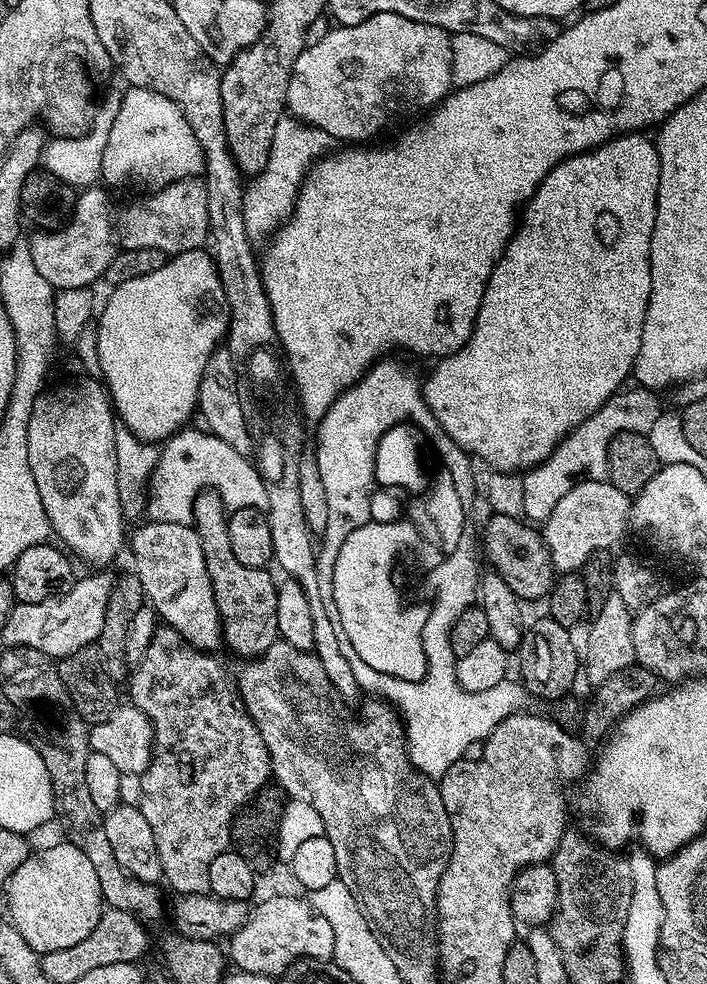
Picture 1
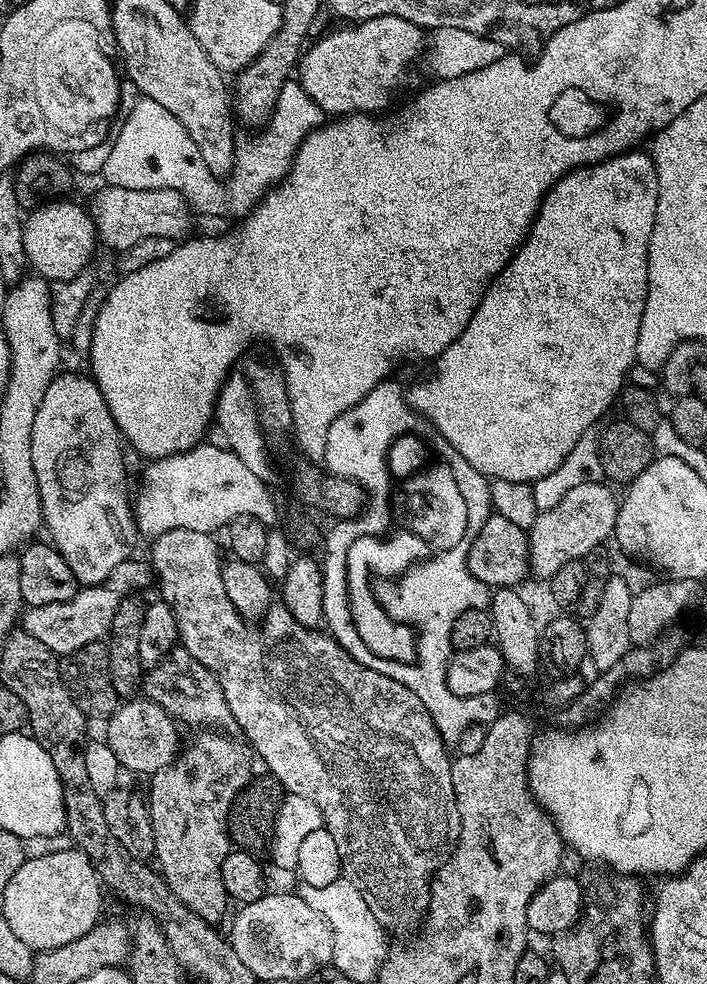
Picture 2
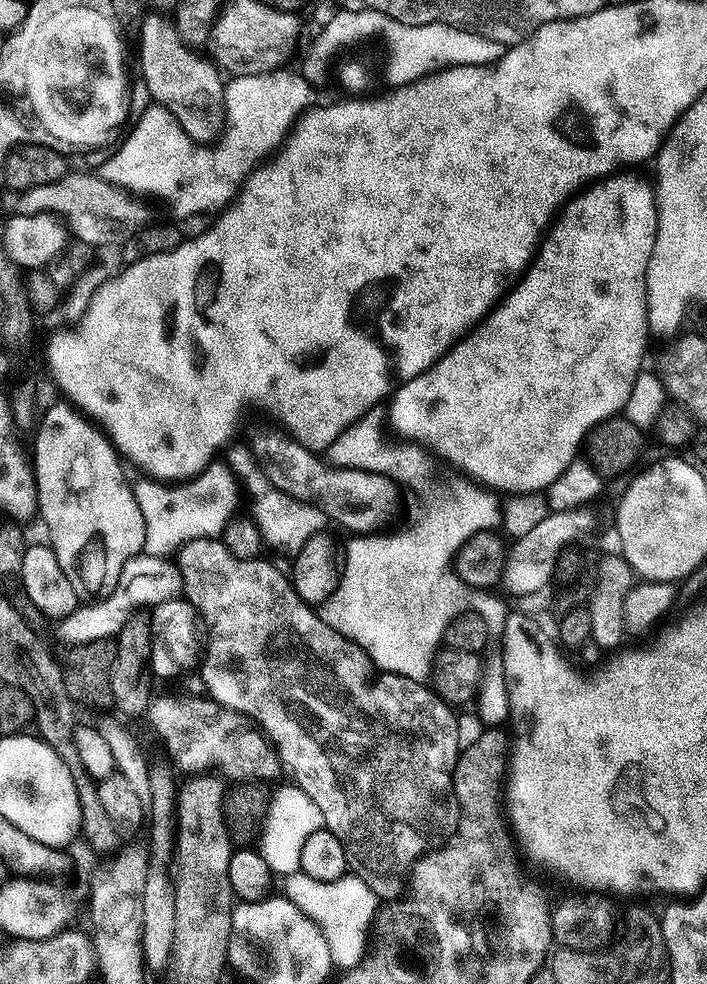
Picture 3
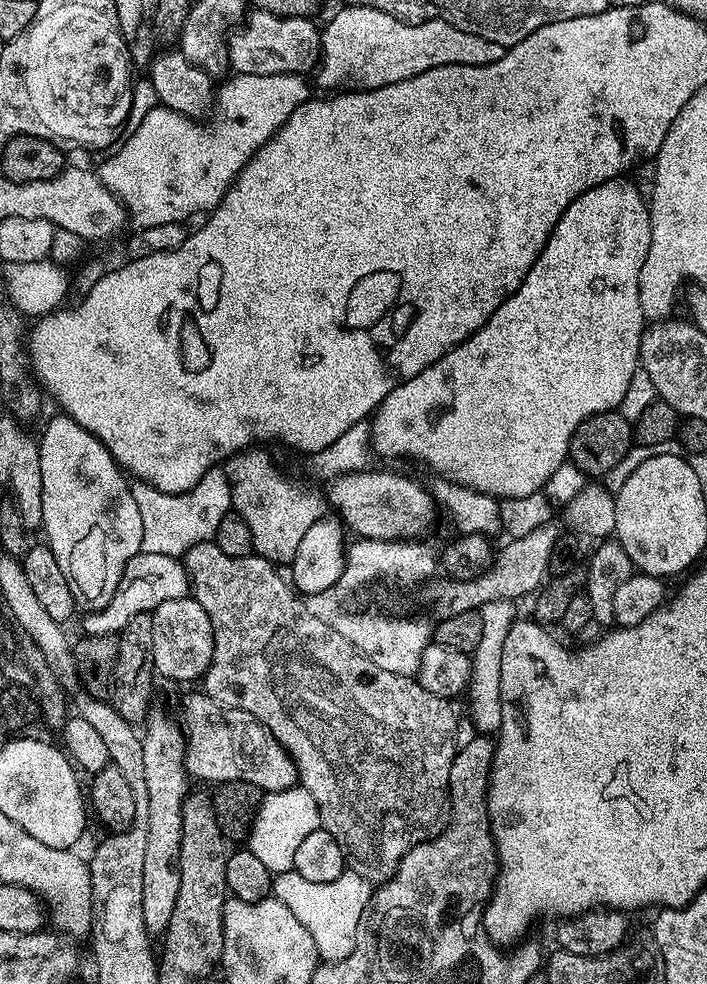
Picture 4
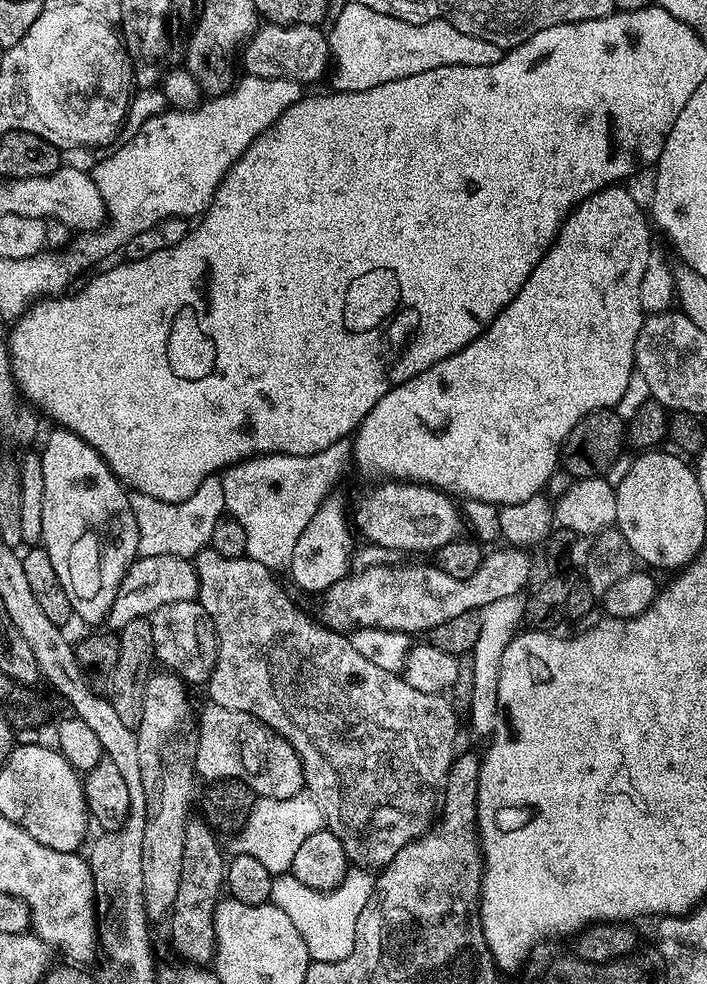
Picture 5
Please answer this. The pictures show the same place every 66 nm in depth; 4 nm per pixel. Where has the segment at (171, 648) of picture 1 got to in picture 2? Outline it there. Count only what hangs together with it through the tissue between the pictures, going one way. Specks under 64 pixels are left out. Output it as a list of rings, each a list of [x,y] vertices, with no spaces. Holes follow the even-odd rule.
[[[182,646],[173,647],[167,653],[166,658],[151,665],[143,673],[142,692],[147,699],[153,700],[158,706],[162,706],[172,715],[172,719],[181,725],[197,724],[200,728],[212,728],[215,724],[220,724],[223,720],[229,719],[226,698],[222,694],[222,686],[218,682],[218,678],[214,674],[210,674],[210,670],[206,670],[206,666],[202,666],[202,662],[195,660]],[[204,732],[194,737],[189,744],[187,741],[179,749],[176,759],[162,766],[162,770],[151,773],[149,780],[152,781],[148,784],[149,792],[146,792],[148,813],[152,819],[152,841],[156,843],[154,860],[160,863],[159,875],[163,876],[166,886],[170,886],[174,898],[178,898],[189,910],[198,914],[198,918],[213,926],[219,925],[224,911],[230,907],[220,870],[228,853],[233,851],[232,839],[228,836],[228,812],[232,809],[234,798],[254,775],[253,757],[249,749],[237,740],[232,736],[223,736],[220,732]]]

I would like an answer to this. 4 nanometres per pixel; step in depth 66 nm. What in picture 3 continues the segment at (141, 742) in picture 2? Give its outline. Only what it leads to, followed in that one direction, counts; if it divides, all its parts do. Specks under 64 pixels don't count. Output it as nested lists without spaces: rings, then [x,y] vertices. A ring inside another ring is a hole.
[[[157,695],[148,703],[146,718],[152,727],[152,732],[164,743],[164,748],[168,751],[168,756],[180,768],[185,768],[185,773],[196,774],[207,764],[217,764],[220,768],[225,768],[234,782],[246,780],[258,780],[261,782],[271,781],[271,776],[278,772],[278,761],[271,745],[264,734],[257,727],[254,727],[245,717],[238,713],[224,708],[211,698],[186,696],[182,700],[175,700],[172,696]]]

